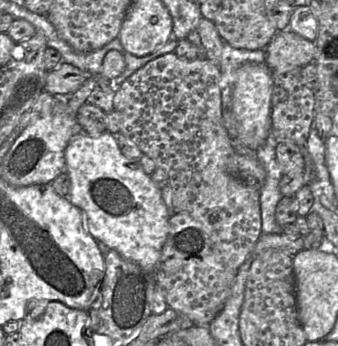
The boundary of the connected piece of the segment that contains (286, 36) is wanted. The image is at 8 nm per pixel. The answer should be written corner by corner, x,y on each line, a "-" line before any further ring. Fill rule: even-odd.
280,30
265,48
266,66
273,74
283,74
313,62
315,53
314,42
291,30

